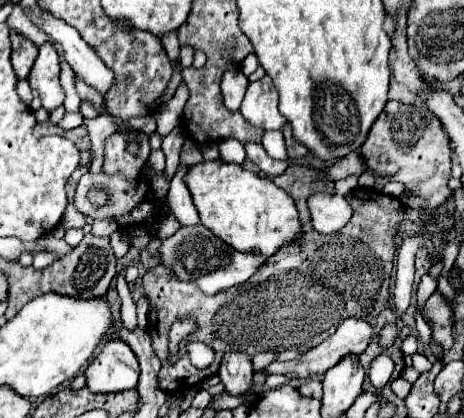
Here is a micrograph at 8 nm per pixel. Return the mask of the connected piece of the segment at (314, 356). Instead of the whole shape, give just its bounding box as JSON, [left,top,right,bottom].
[263,318,373,378]

